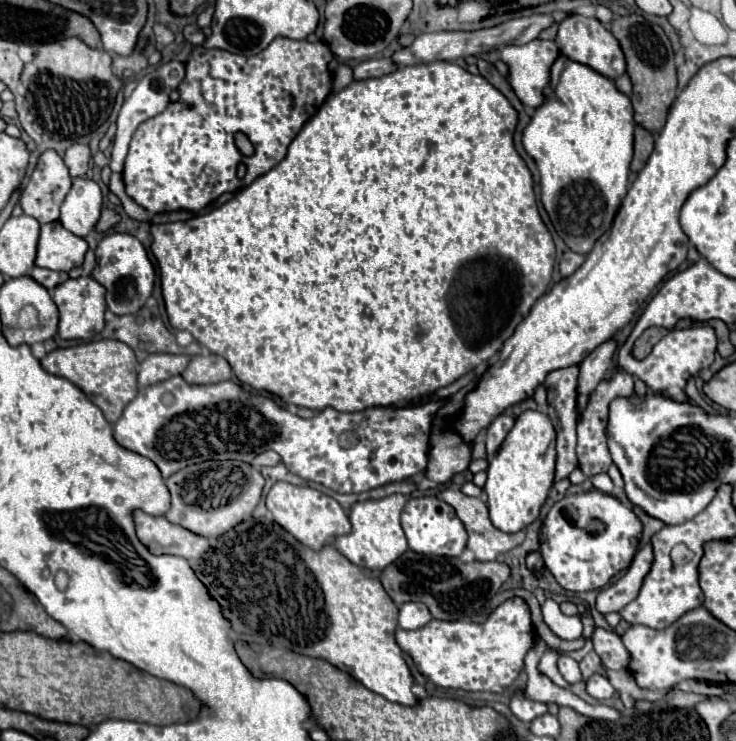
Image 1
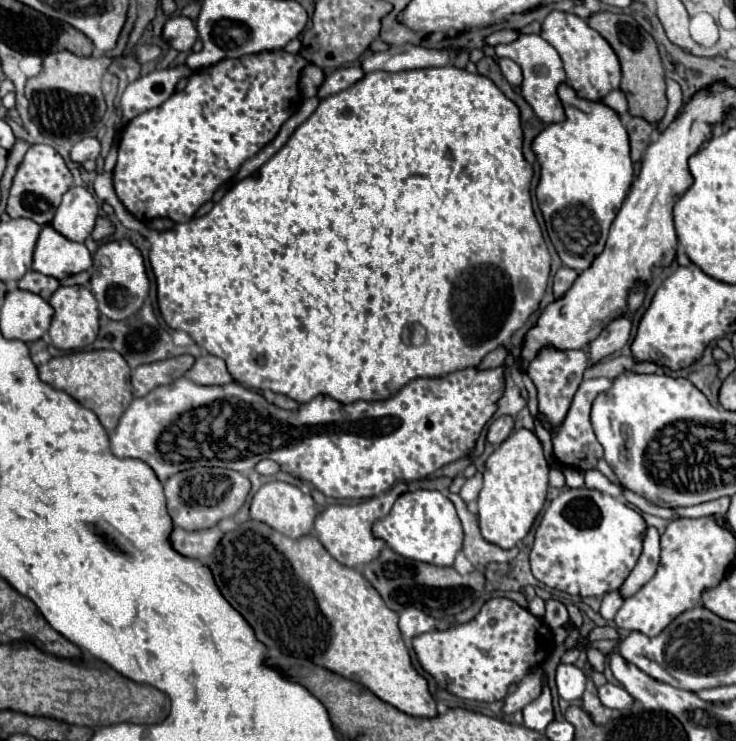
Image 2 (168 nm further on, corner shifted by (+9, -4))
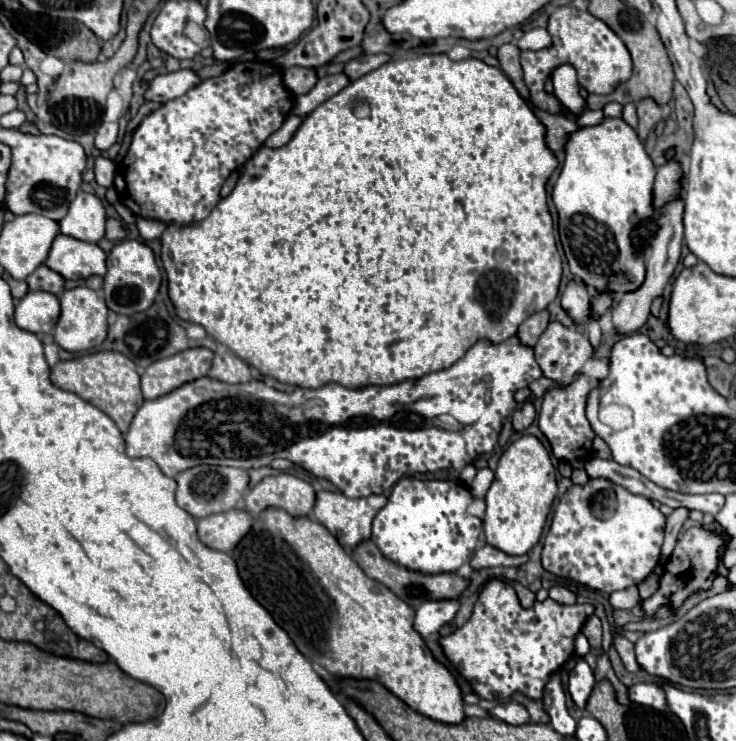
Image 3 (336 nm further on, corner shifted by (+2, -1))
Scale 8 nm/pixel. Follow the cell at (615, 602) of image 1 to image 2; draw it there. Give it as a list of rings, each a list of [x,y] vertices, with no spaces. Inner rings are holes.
[[[648,527],[646,539],[644,539],[644,551],[638,559],[638,565],[620,587],[622,597],[632,597],[644,583],[648,583],[656,573],[658,563],[660,563],[660,533],[656,527]]]

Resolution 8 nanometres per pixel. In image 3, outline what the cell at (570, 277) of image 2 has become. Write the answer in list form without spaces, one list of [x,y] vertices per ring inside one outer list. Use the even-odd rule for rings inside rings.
[[[571,280],[561,296],[561,306],[573,318],[575,324],[581,324],[581,322],[589,322],[591,318],[589,300],[591,300],[591,288],[581,280]]]

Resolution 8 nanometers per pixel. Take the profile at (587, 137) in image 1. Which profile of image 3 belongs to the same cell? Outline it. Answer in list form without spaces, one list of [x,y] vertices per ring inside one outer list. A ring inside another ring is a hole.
[[[603,118],[597,126],[583,126],[569,134],[565,162],[551,196],[559,214],[559,238],[575,278],[595,290],[629,292],[639,288],[645,276],[643,252],[635,262],[629,232],[637,222],[653,216],[653,178],[655,164],[623,118]]]

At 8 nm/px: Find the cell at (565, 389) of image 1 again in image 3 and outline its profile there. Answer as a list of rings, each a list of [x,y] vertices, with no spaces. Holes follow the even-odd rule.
[[[559,322],[547,326],[533,350],[543,376],[559,386],[569,386],[579,376],[583,364],[593,358],[589,338]]]

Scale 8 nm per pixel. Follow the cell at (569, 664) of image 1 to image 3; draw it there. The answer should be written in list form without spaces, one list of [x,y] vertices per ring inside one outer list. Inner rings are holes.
[[[579,660],[575,664],[575,668],[569,674],[569,694],[573,698],[573,702],[583,708],[591,690],[595,686],[595,678],[593,678],[593,670],[589,668],[589,664],[585,660]]]

